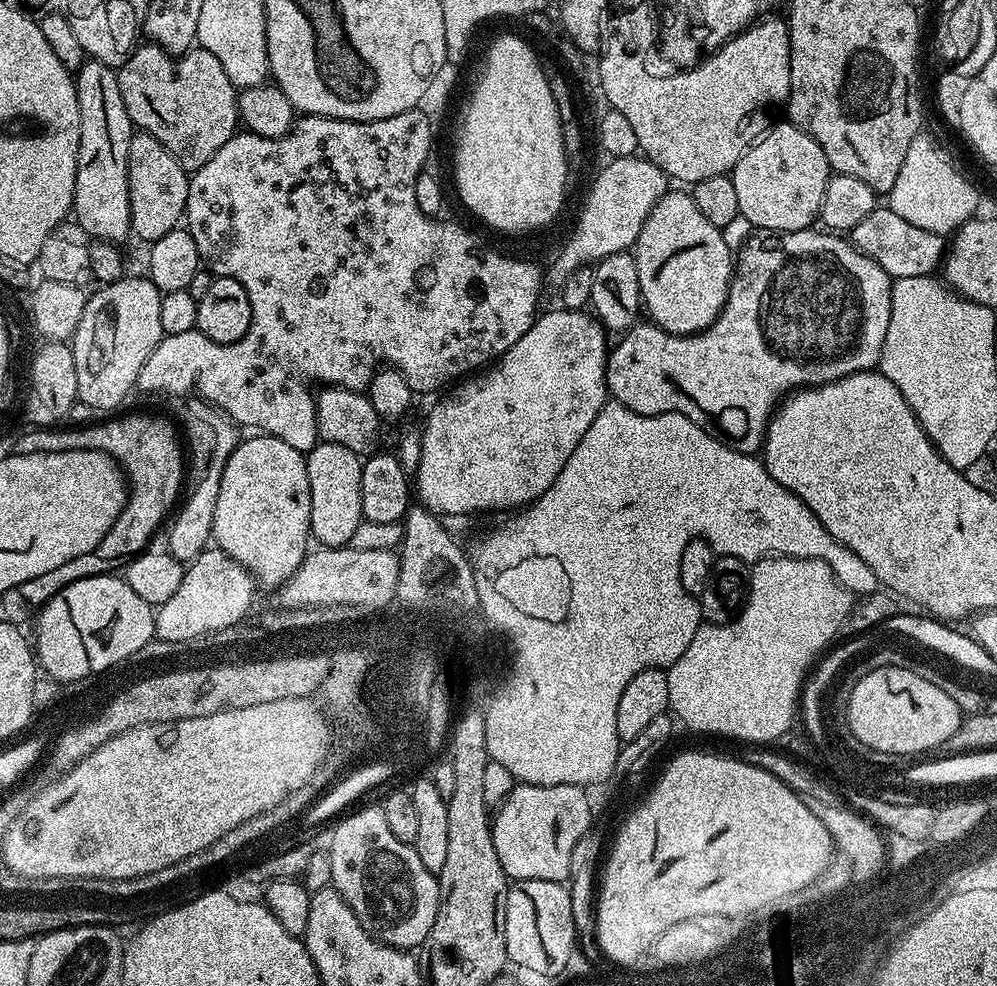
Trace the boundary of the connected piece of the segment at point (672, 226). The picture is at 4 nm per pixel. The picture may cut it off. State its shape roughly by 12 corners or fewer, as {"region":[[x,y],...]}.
{"region":[[687,191],[634,245],[640,299],[675,336],[728,301],[734,252]]}

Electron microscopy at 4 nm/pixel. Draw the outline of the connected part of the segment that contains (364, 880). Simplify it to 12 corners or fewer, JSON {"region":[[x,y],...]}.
{"region":[[349,811],[327,849],[331,887],[365,930],[416,950],[440,881],[390,834]]}

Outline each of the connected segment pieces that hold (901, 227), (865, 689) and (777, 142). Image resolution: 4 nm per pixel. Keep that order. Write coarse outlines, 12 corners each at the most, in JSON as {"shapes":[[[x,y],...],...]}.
{"shapes":[[[877,206],[850,239],[893,278],[943,265],[941,233]],[[909,668],[850,694],[858,742],[897,758],[947,745],[953,693]],[[773,123],[730,175],[756,230],[817,223],[822,146]]]}

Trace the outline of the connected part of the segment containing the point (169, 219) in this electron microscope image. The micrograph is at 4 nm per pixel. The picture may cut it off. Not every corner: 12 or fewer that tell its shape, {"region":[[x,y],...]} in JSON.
{"region":[[149,132],[129,146],[131,235],[181,227],[190,176]]}

